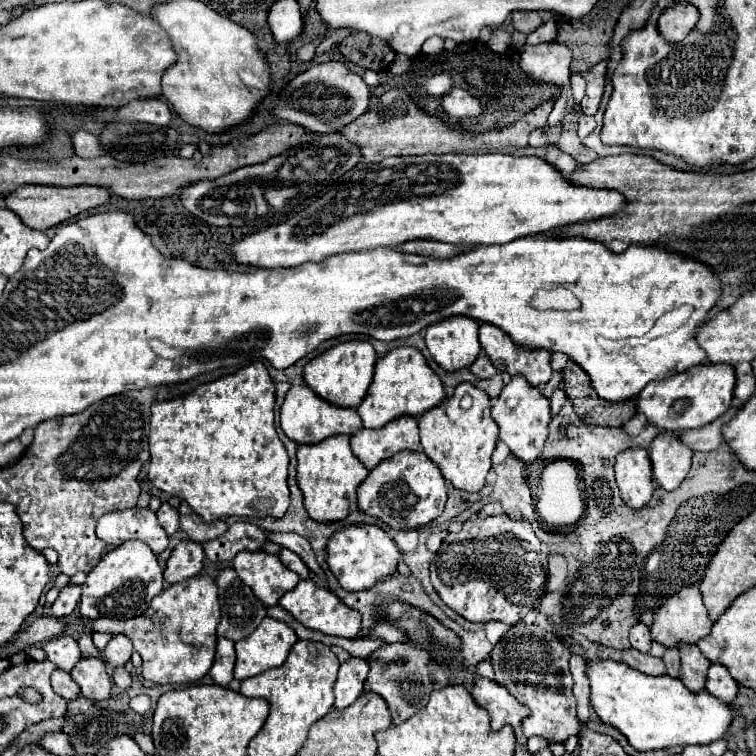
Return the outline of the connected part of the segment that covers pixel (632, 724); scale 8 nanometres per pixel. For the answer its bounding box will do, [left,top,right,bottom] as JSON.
[586,662,734,752]

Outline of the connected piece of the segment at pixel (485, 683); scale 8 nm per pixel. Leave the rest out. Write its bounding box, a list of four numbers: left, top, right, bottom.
[472,678,530,730]

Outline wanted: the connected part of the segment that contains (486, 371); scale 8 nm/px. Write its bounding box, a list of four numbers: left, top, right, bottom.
[470,356,498,380]

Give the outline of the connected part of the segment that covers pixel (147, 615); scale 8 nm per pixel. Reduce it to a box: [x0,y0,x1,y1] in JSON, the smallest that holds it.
[82,576,220,684]

